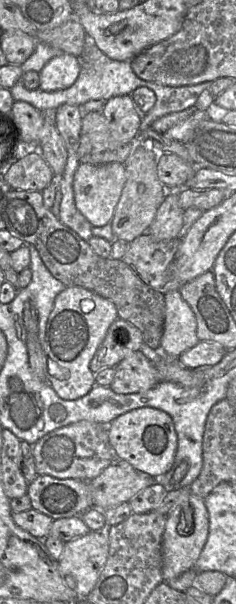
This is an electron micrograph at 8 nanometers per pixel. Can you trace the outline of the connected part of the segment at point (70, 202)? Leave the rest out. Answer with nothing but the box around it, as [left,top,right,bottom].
[50,154,116,243]

